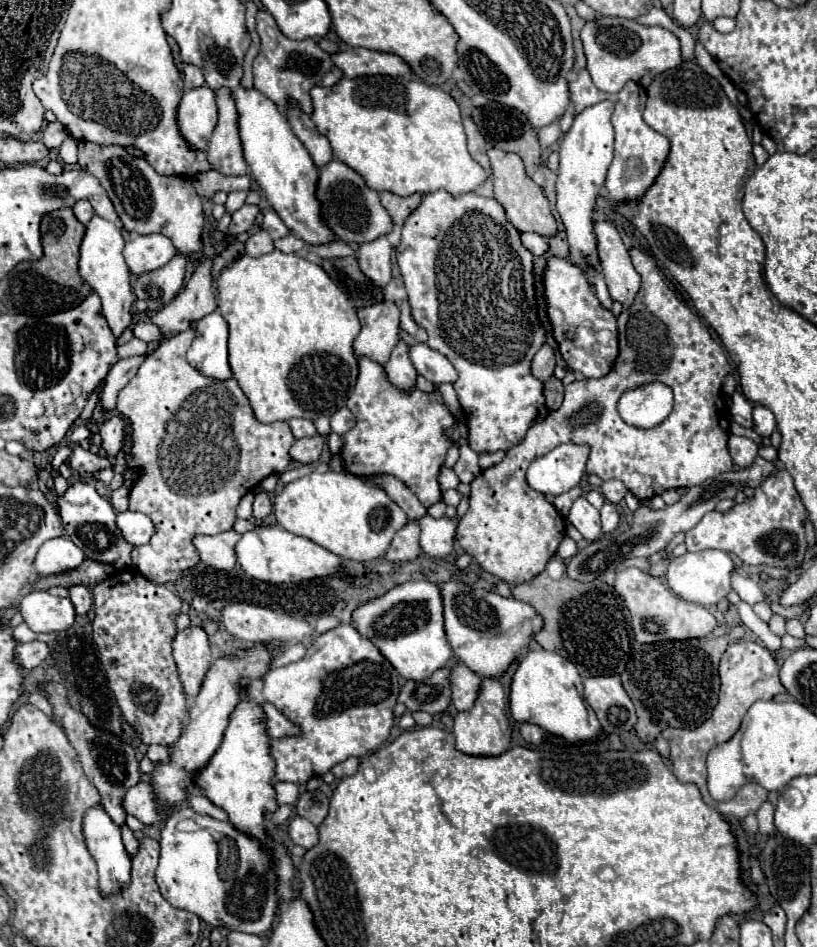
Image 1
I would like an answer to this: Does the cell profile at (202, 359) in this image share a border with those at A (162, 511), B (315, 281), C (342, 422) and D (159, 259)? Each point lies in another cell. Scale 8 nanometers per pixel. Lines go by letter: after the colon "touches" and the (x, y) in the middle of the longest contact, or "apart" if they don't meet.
A: touches (197, 369)
B: touches (227, 341)
C: apart
D: apart

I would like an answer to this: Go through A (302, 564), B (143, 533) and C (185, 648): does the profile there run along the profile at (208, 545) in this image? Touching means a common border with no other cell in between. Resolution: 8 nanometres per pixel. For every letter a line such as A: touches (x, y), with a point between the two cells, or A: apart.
A: touches (234, 550)
B: apart
C: apart

